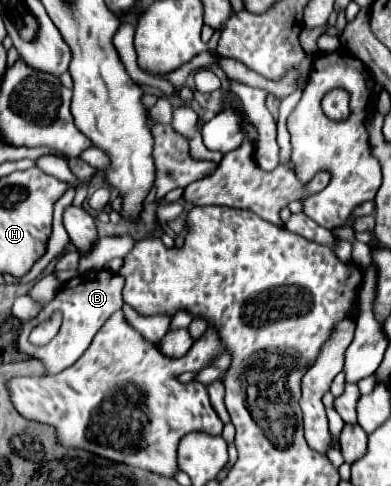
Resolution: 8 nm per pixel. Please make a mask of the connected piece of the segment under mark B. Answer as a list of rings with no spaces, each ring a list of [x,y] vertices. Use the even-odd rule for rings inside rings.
[[[102,268],[102,270],[90,270],[90,272],[84,272],[76,278],[72,278],[70,282],[66,282],[60,292],[56,294],[56,298],[42,310],[42,314],[30,322],[24,324],[22,332],[20,332],[20,340],[18,340],[18,350],[32,356],[32,358],[38,358],[44,362],[48,374],[58,374],[62,370],[66,370],[68,366],[72,366],[84,352],[86,348],[92,344],[92,338],[96,336],[96,332],[102,328],[102,324],[116,312],[124,306],[124,300],[122,300],[122,290],[124,290],[124,278],[108,268]],[[54,310],[60,310],[62,312],[62,326],[58,330],[58,334],[52,338],[50,344],[46,346],[32,346],[28,342],[28,334],[32,332],[32,328],[36,328],[40,322],[44,322],[46,318],[50,318],[50,314]]]

